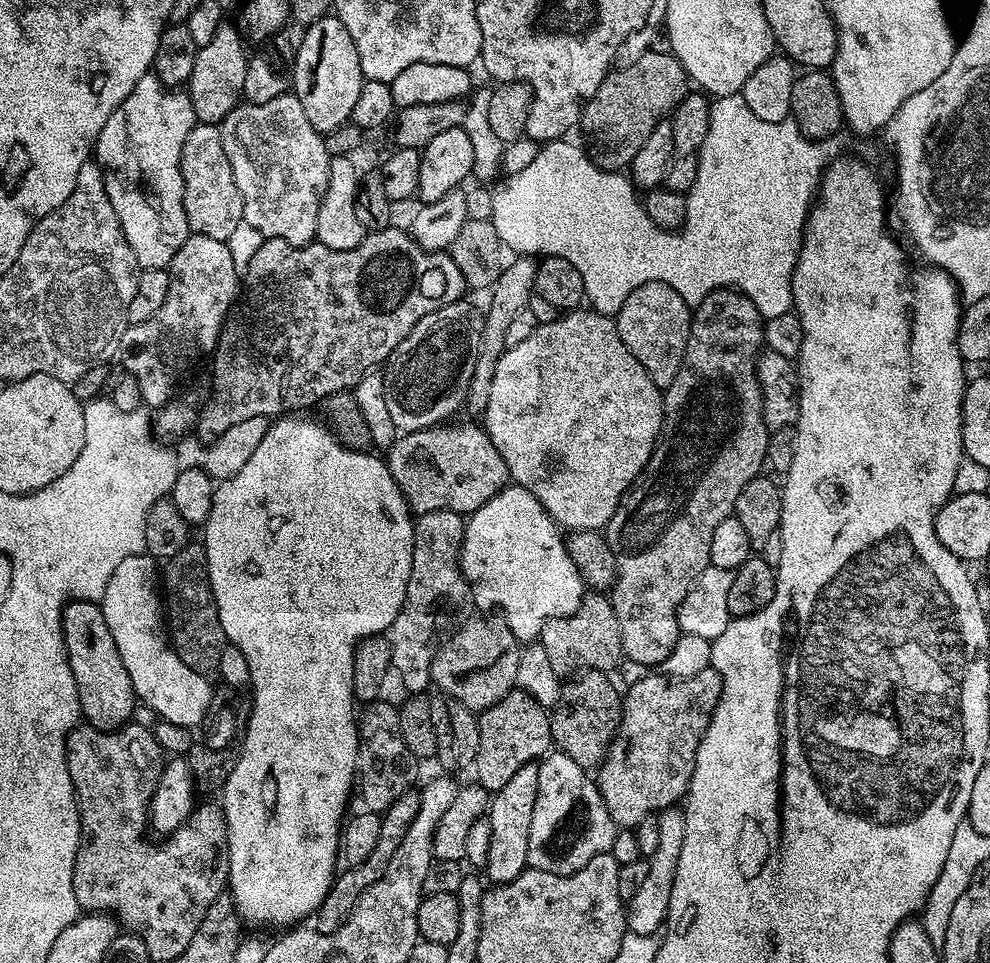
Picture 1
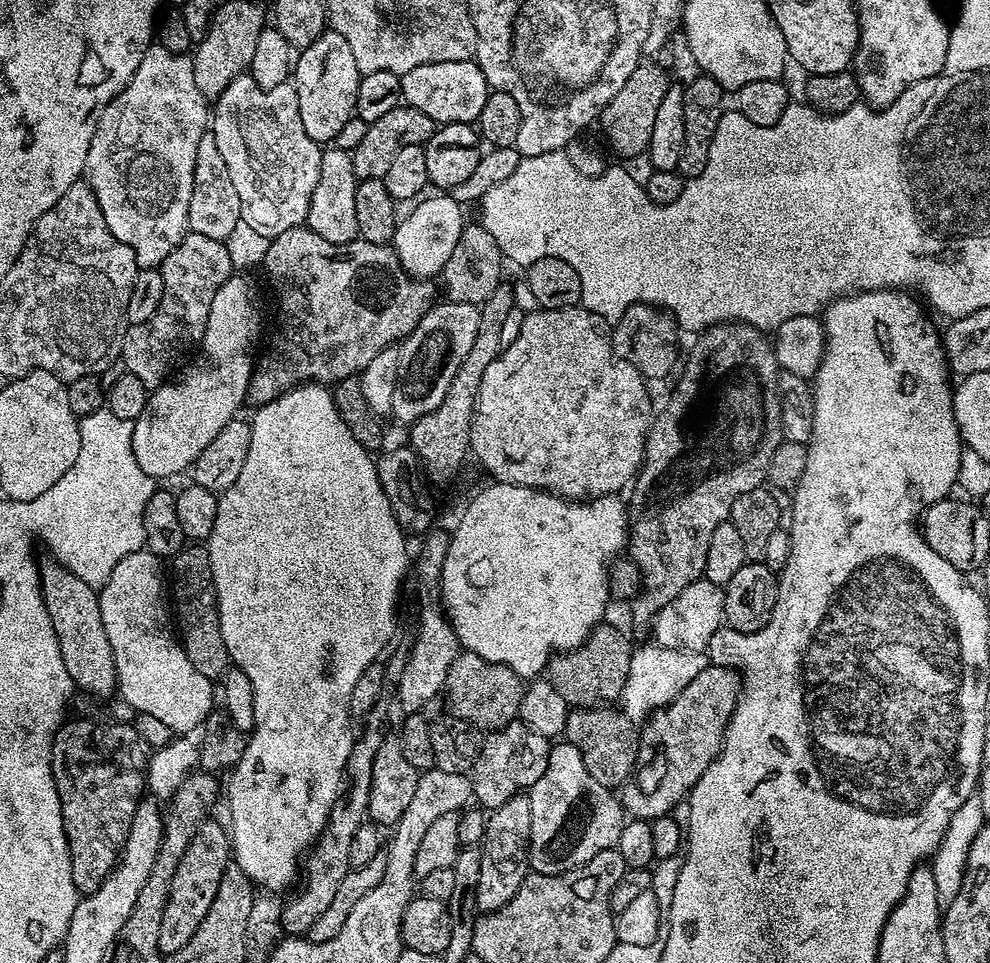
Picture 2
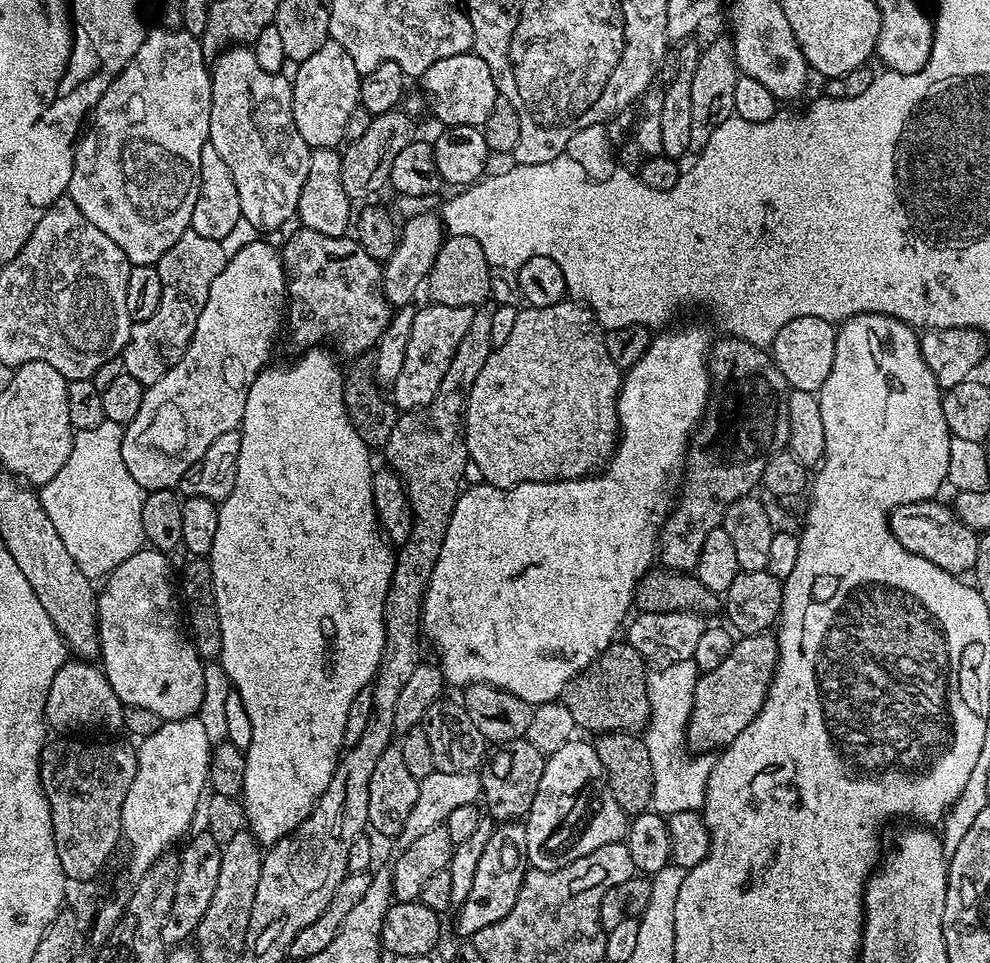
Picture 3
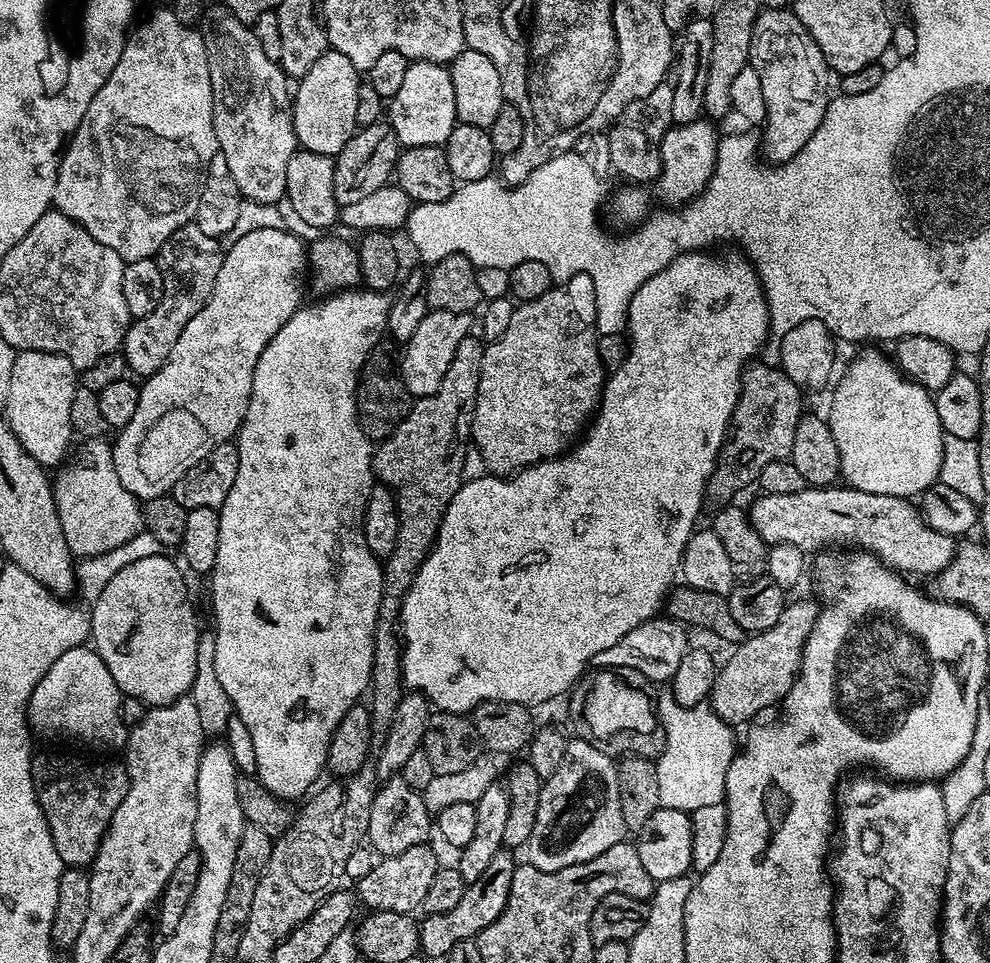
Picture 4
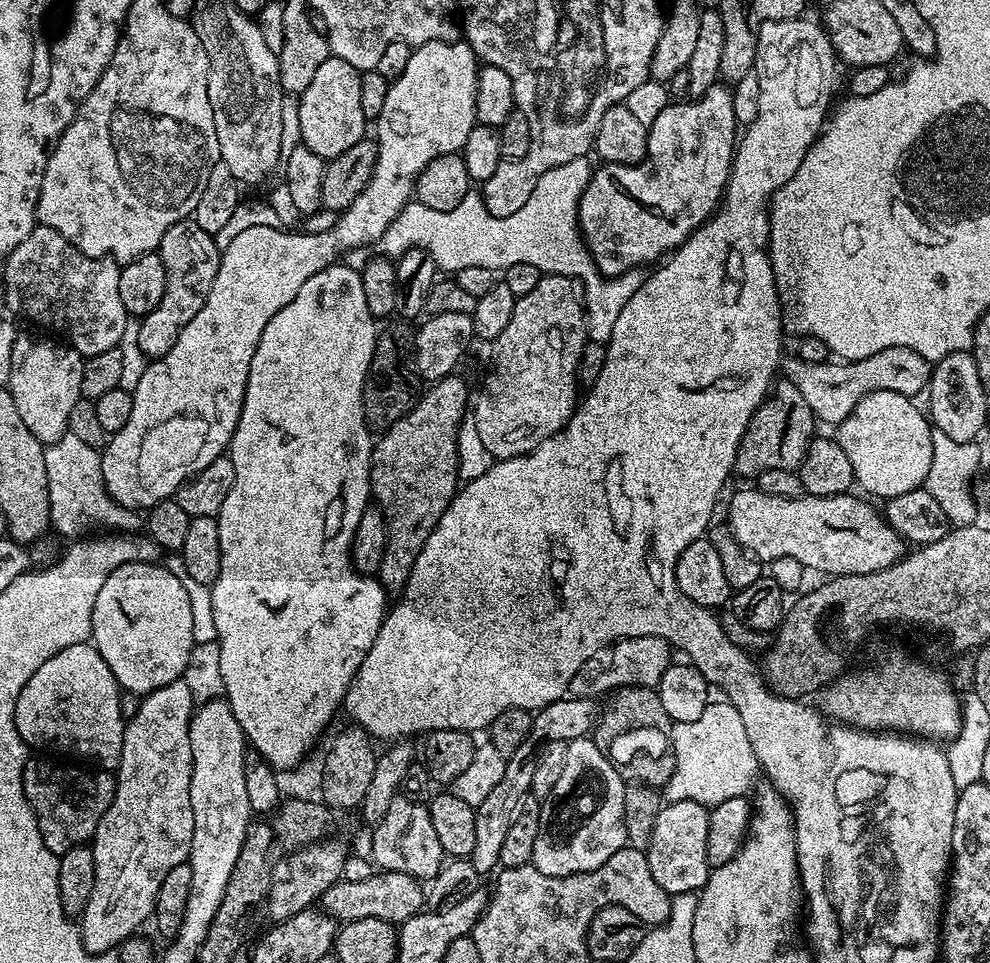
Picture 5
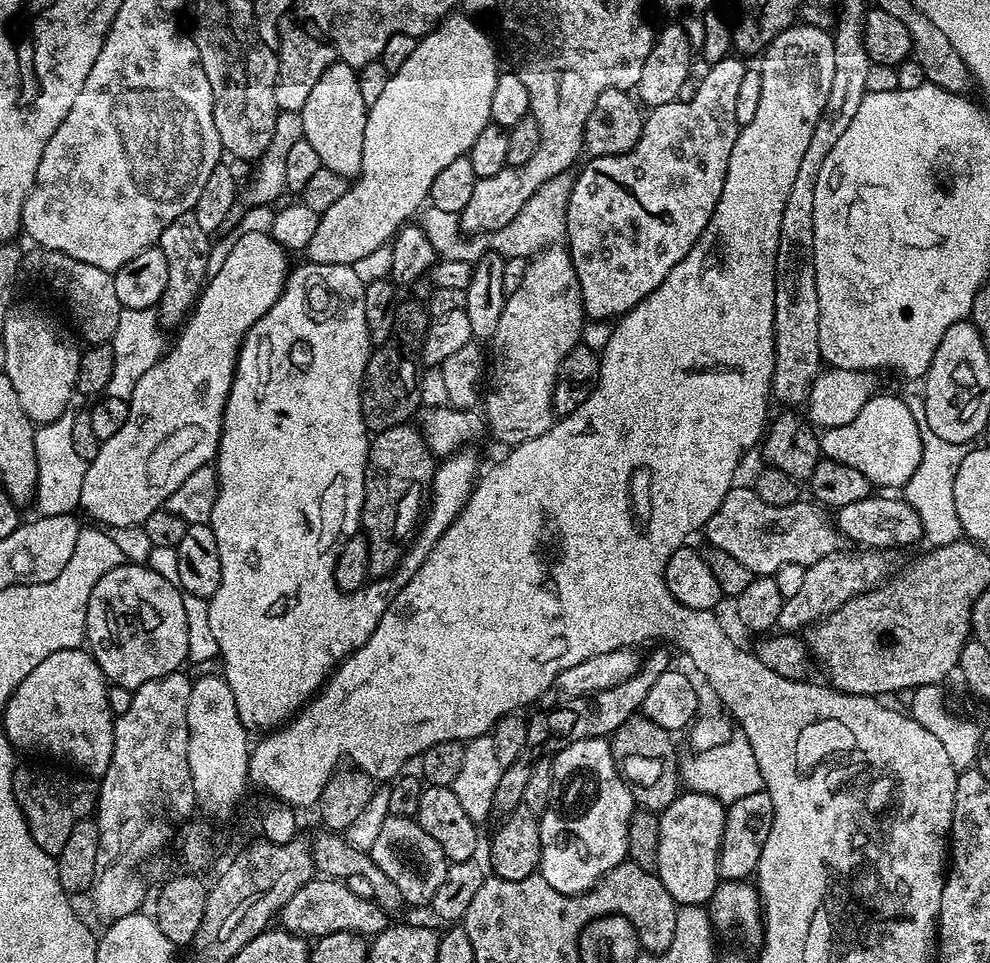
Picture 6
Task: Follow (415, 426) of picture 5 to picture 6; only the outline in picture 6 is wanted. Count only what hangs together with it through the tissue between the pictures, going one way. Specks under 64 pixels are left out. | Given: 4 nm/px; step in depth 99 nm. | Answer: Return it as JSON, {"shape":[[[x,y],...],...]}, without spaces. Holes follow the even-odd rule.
{"shape":[[[411,423],[399,424],[385,432],[375,433],[374,439],[368,445],[368,461],[364,467],[364,501],[362,502],[362,510],[360,511],[360,528],[362,534],[368,540],[368,549],[370,549],[370,566],[368,567],[369,577],[372,578],[388,578],[393,575],[392,571],[400,564],[400,559],[404,556],[404,539],[411,534],[416,528],[416,523],[421,523],[422,509],[426,504],[425,488],[432,483],[432,476],[436,472],[436,465],[438,463],[437,457],[433,456],[432,451],[428,449],[428,444],[424,440],[424,433],[419,427],[412,428]]]}

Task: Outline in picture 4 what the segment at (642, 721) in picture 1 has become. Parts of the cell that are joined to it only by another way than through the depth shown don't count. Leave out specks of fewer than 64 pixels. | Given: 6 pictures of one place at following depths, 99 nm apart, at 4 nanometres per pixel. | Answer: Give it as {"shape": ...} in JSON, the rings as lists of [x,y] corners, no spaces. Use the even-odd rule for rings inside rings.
{"shape":[[[796,600],[787,605],[774,626],[765,632],[753,632],[741,644],[735,645],[732,657],[712,684],[712,708],[726,723],[739,726],[767,710],[771,704],[779,705],[800,672],[804,657],[804,643],[818,615],[818,604],[812,600]]]}

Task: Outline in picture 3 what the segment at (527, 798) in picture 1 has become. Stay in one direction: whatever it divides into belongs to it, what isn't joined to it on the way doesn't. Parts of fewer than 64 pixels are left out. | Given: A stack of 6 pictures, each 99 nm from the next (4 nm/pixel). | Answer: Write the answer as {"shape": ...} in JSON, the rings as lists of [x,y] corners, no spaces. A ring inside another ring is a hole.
{"shape":[[[505,820],[497,823],[495,827],[493,827],[489,840],[486,842],[486,847],[482,853],[482,859],[478,861],[478,870],[474,870],[474,882],[470,885],[470,894],[466,894],[466,902],[459,905],[457,911],[460,913],[456,916],[456,932],[460,936],[464,936],[460,938],[470,938],[474,934],[478,934],[478,930],[483,930],[485,926],[494,926],[494,922],[502,922],[502,918],[506,918],[506,914],[510,914],[510,910],[514,910],[514,902],[518,902],[518,890],[522,890],[522,882],[526,878],[529,867],[528,851],[526,850],[526,830],[524,829],[524,824],[521,823],[520,820]]]}

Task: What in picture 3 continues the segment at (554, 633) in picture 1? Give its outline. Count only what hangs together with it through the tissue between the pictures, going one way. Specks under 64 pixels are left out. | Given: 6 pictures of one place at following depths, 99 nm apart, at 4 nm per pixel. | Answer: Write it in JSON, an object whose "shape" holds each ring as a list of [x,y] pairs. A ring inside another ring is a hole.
{"shape":[[[614,642],[590,667],[573,678],[564,688],[562,702],[574,718],[577,729],[603,734],[606,732],[639,733],[648,723],[648,695],[646,684],[638,684],[646,676],[646,661],[626,642]]]}

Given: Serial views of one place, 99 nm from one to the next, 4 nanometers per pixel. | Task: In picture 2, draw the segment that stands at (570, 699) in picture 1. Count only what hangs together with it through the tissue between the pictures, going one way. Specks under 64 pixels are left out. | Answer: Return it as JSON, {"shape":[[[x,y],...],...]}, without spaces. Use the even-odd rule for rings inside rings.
{"shape":[[[597,706],[594,708],[578,708],[568,713],[568,721],[563,730],[567,743],[578,746],[578,754],[582,754],[582,762],[586,762],[586,770],[602,786],[613,790],[619,789],[628,777],[636,771],[640,759],[640,734],[635,724],[616,706]]]}

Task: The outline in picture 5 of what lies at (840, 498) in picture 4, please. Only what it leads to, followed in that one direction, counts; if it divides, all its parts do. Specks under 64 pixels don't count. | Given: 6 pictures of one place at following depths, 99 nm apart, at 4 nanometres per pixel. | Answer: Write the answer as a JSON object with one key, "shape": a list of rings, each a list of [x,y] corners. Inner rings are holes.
{"shape":[[[756,486],[744,488],[732,496],[728,504],[728,529],[738,538],[741,546],[761,562],[771,562],[778,558],[794,558],[802,562],[805,570],[825,572],[825,577],[853,576],[886,570],[886,566],[896,564],[906,552],[905,541],[884,519],[884,513],[875,508],[863,495],[845,494],[842,496],[774,497],[761,492]]]}

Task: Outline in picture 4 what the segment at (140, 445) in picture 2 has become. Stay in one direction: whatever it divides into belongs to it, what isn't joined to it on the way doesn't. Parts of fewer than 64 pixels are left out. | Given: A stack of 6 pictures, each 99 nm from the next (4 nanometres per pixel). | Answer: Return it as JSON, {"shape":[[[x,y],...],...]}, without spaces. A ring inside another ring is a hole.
{"shape":[[[282,228],[253,230],[225,251],[222,270],[218,270],[218,282],[214,282],[210,298],[202,310],[186,322],[186,330],[182,330],[178,342],[174,342],[174,350],[167,362],[140,384],[138,411],[124,428],[119,429],[117,436],[120,437],[111,445],[118,479],[138,501],[147,502],[171,493],[172,487],[191,468],[204,463],[214,446],[229,443],[239,433],[250,402],[254,366],[258,366],[258,358],[262,350],[266,350],[270,338],[286,326],[305,299],[308,272],[306,244],[294,233],[283,232]]]}

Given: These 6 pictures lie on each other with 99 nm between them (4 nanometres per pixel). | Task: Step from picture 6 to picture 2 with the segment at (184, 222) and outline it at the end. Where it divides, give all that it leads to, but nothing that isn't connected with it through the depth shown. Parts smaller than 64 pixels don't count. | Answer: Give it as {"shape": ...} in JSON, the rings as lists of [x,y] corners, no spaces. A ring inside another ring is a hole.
{"shape":[[[193,231],[184,235],[182,242],[178,242],[178,246],[174,246],[174,250],[170,250],[170,254],[166,254],[159,269],[162,274],[162,302],[158,306],[158,310],[154,310],[154,314],[150,314],[150,318],[146,318],[146,322],[131,325],[125,331],[124,341],[120,347],[120,358],[124,360],[127,372],[134,374],[134,378],[142,378],[142,382],[150,390],[159,388],[161,384],[165,383],[173,375],[172,367],[188,351],[191,353],[199,345],[206,330],[210,302],[214,302],[214,294],[218,294],[218,286],[222,286],[222,282],[226,282],[234,272],[225,241],[206,238],[206,234],[198,234]]]}

